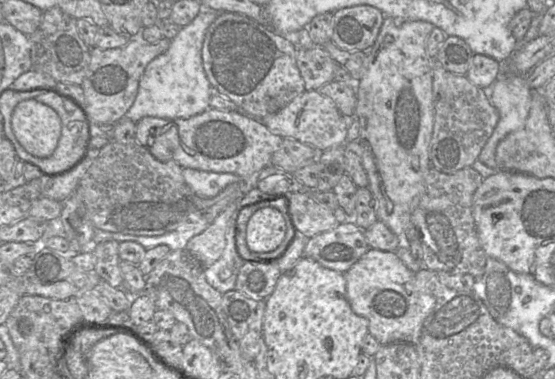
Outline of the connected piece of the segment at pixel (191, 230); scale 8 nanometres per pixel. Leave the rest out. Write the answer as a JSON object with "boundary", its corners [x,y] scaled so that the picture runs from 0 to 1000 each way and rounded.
{"boundary":[[[351,586],[341,588],[335,596],[324,596],[319,607],[310,609],[292,623],[243,623],[222,615],[204,620],[204,633],[214,636],[243,636],[261,646],[261,657],[274,657],[286,646],[303,649],[308,660],[333,660],[339,636],[371,607],[380,588],[375,586]]]}

